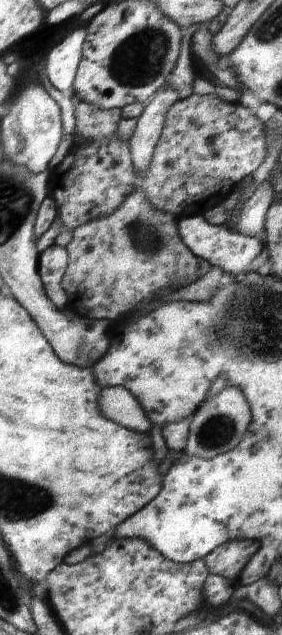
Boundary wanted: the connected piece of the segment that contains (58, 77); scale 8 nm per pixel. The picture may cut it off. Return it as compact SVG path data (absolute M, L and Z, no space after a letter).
M79 28L47 52L45 76L57 91L69 90L77 78L82 63L82 48L86 43L86 28Z

